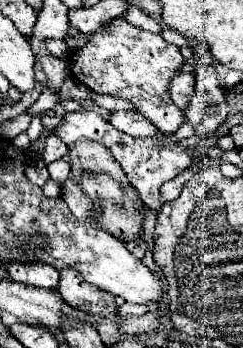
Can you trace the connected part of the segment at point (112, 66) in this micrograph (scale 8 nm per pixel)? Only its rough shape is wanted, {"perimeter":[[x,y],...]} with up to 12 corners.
{"perimeter":[[123,17],[69,55],[77,83],[131,101],[169,135],[185,59]]}

